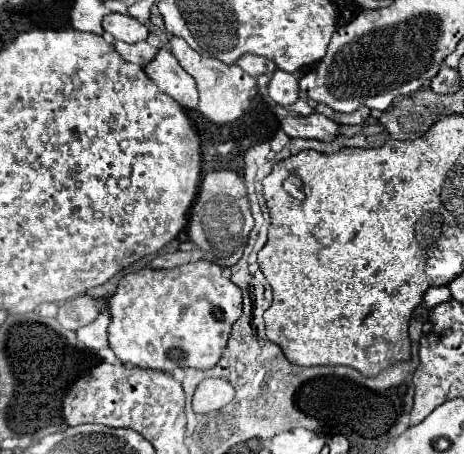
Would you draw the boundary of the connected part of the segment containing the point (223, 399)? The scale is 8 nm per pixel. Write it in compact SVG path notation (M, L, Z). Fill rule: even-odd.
M207 378L203 380L195 394L193 394L193 410L197 414L207 414L213 410L219 410L227 402L231 402L235 396L233 386L223 378Z

